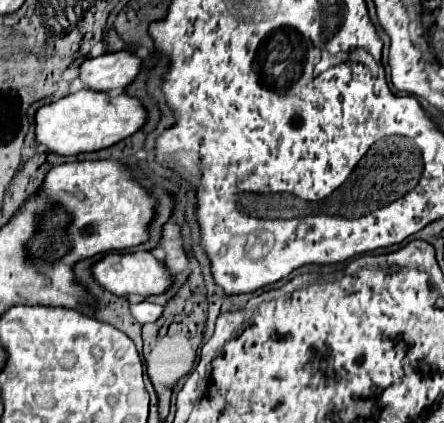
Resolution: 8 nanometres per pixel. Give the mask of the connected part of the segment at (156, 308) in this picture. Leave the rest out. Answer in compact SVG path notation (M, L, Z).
M138 303L138 305L130 305L130 311L138 323L154 323L162 315L164 307L154 303Z

